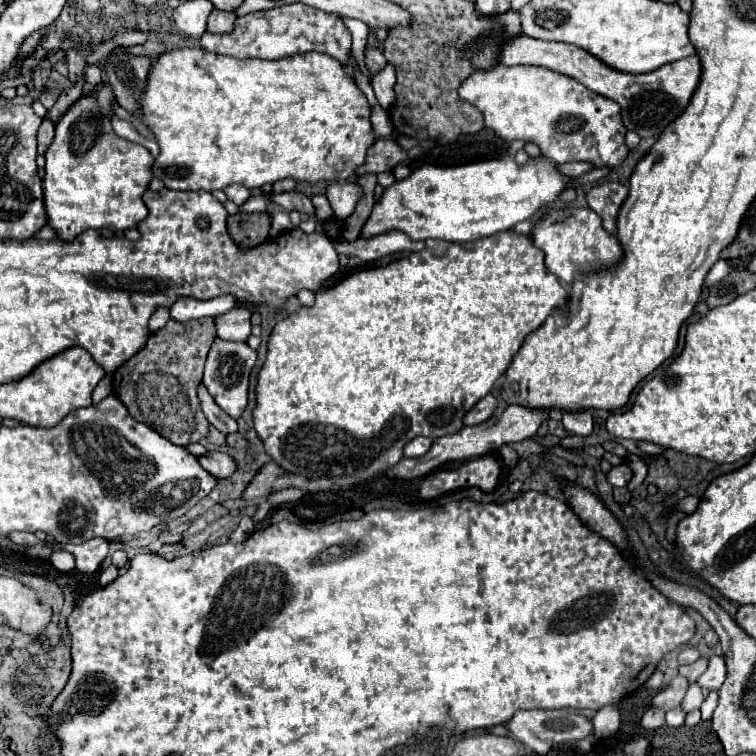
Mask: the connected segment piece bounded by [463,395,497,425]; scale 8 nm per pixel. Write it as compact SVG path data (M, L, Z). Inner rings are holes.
M493 395L483 397L483 399L463 417L463 425L479 425L479 423L483 423L485 419L491 417L491 413L493 413L495 407L497 407L497 401L495 401Z

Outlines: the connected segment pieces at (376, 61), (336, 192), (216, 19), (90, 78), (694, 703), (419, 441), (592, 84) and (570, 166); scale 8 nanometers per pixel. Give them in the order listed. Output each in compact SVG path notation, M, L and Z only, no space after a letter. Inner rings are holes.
M379 43L367 45L367 49L365 49L365 67L367 67L371 73L377 73L377 71L381 71L385 65L387 65L387 61L385 61L385 57L383 57L381 45L379 45Z
M333 183L327 189L327 199L335 211L335 217L345 221L355 211L357 203L363 199L363 189L357 183Z
M213 9L209 15L209 21L207 21L207 31L209 33L231 33L235 19L237 19L235 13Z
M93 65L93 66L87 66L85 68L85 84L83 87L82 95L87 95L95 89L99 83L102 83L103 78L103 70L100 69L100 66Z
M693 683L693 685L689 685L689 691L687 691L687 695L685 695L681 707L683 707L685 711L699 709L701 703L703 703L703 699L705 699L705 697L703 697L703 693L701 693L701 687L699 687L697 683Z
M415 437L413 441L409 441L409 443L405 445L403 455L405 455L405 457L421 457L421 455L425 455L425 453L429 451L431 443L433 443L433 441L427 439L427 437Z
M521 35L519 39L513 39L511 43L507 43L507 47L503 47L501 63L503 65L539 65L577 79L579 83L587 85L591 91L597 91L599 95L605 95L617 101L621 105L621 117L625 127L629 131L639 133L641 137L659 137L663 129L687 109L701 81L701 61L697 55L693 55L691 59L681 59L679 63L667 63L667 67L659 67L651 73L631 75L605 65L601 59L593 57L581 47L575 47L569 43L557 43L557 41L539 41L527 35Z
M577 161L577 163L565 163L565 165L559 165L559 169L565 171L565 173L571 173L571 177L581 177L581 175L593 171L595 165L591 165L591 163L583 163L583 161Z

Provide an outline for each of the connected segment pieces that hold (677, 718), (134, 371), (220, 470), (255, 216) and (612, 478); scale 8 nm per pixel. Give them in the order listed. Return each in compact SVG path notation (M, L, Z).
M675 707L675 709L671 709L671 711L667 711L667 725L669 727L679 727L679 725L683 725L685 723L685 711L681 709L681 707Z
M211 317L189 321L181 325L167 321L163 329L151 333L147 347L123 363L113 373L113 393L127 407L131 417L175 445L199 443L207 437L209 421L205 419L199 399L197 385L203 377L203 365L207 353L215 341L215 323Z
M211 451L207 455L199 455L197 461L201 463L201 467L205 471L209 471L217 479L229 477L235 471L235 459L227 453L221 453L221 451Z
M237 213L227 217L227 229L237 245L253 247L269 239L271 215L265 213Z
M625 463L611 467L611 471L607 473L607 481L609 481L613 487L627 487L627 483L629 483L627 477L631 479L631 469L629 469Z

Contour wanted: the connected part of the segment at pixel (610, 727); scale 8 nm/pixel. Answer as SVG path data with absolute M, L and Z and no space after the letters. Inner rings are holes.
M607 705L603 709L597 711L597 715L593 717L593 735L597 739L607 739L613 737L617 733L621 725L621 715L619 709L615 705Z

